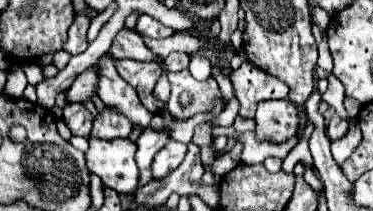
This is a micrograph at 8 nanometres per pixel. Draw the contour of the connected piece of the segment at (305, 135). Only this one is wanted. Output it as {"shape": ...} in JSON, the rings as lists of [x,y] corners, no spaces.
{"shape":[[[311,122],[303,128],[299,142],[289,152],[285,160],[283,160],[283,172],[293,172],[295,165],[299,161],[305,161],[309,167],[313,168],[313,159],[308,146],[309,136],[311,136],[311,128],[313,128]]]}

